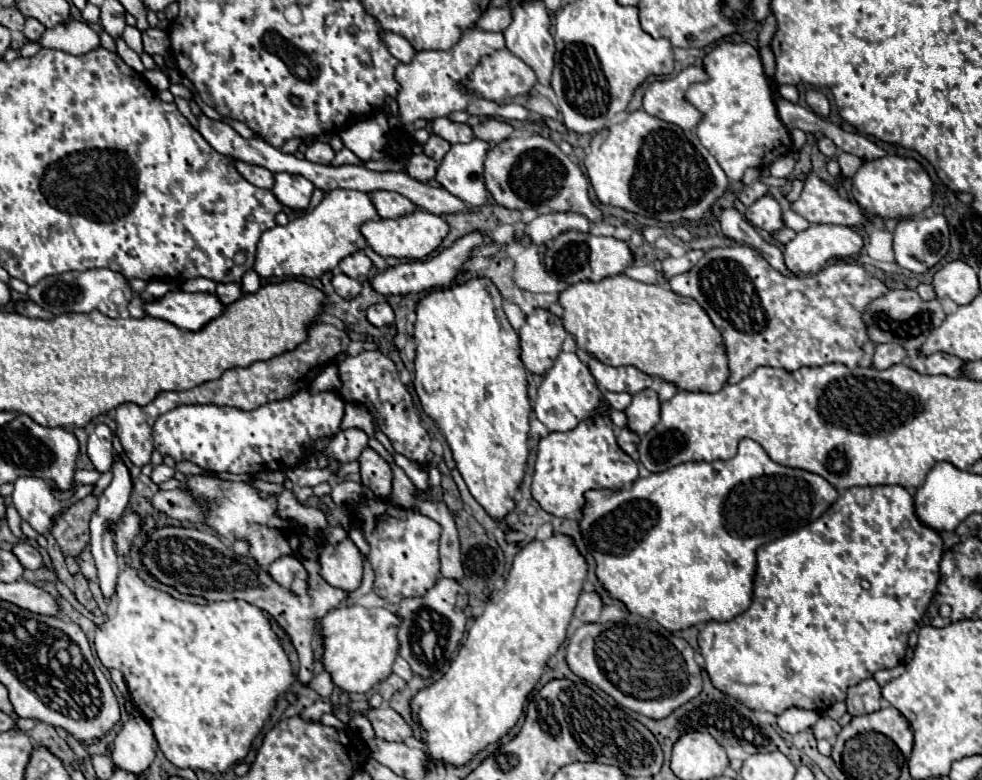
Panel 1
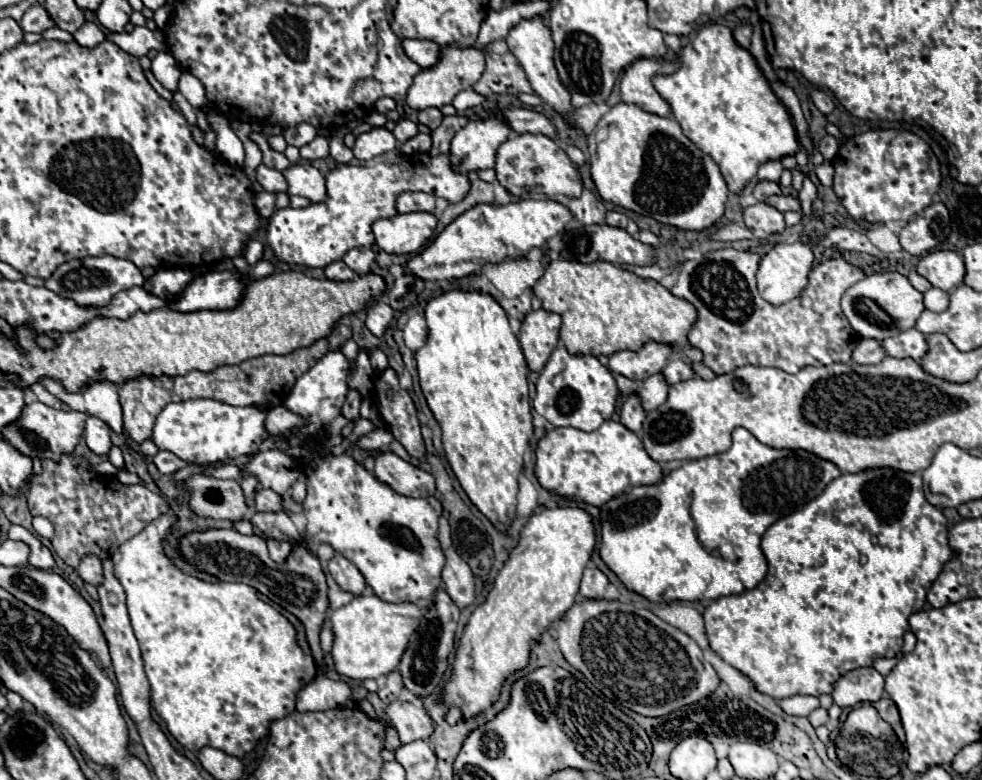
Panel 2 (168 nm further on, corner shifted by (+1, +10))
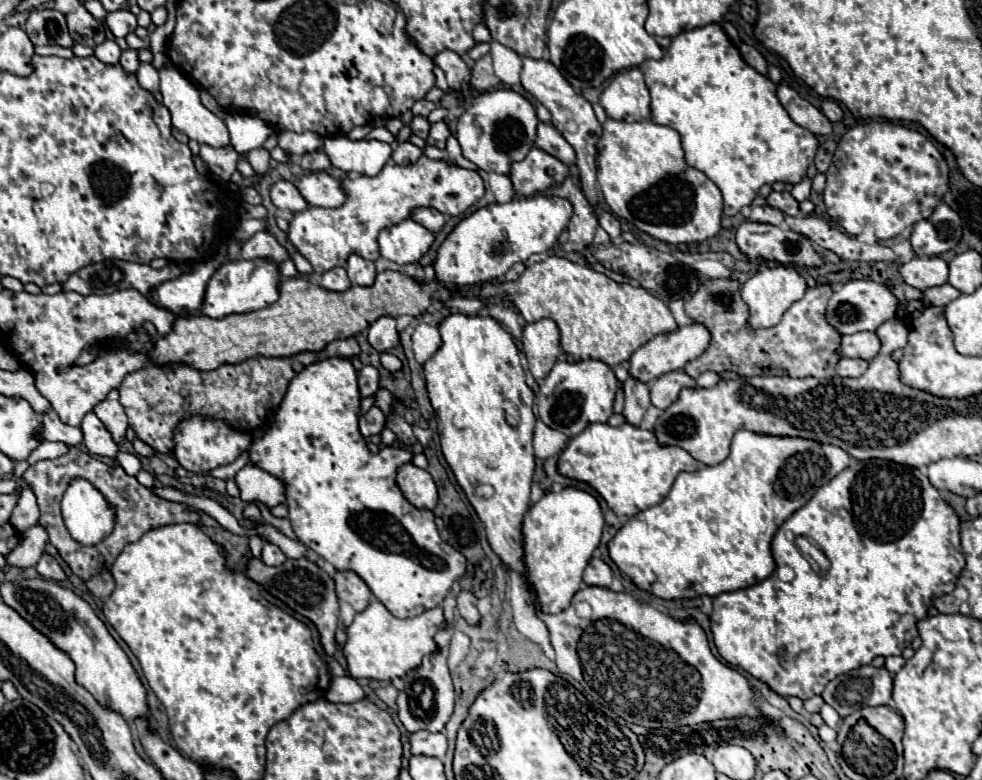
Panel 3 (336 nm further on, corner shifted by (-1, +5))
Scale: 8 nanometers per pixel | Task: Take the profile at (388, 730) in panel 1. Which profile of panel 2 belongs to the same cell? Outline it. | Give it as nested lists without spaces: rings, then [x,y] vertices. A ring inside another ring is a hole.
[[[392,702],[386,712],[398,730],[402,744],[414,740],[428,740],[434,734],[434,722],[422,706],[414,706],[408,702]]]

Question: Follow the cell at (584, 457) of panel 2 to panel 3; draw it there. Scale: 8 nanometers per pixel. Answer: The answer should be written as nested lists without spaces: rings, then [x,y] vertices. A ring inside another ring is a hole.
[[[592,423],[580,435],[572,437],[558,459],[558,473],[588,483],[618,517],[632,517],[638,511],[660,503],[678,473],[696,471],[698,461],[680,447],[660,447],[652,431],[644,431],[630,423],[610,427],[608,423]]]

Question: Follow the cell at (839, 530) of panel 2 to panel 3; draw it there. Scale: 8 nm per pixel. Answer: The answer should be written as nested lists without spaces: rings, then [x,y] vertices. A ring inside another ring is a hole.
[[[870,459],[870,461],[852,461],[850,467],[846,467],[840,475],[836,475],[830,483],[826,483],[824,487],[820,487],[816,491],[816,495],[802,507],[798,509],[788,521],[782,523],[782,527],[776,531],[774,539],[772,539],[772,557],[776,561],[776,565],[790,565],[796,571],[796,577],[792,583],[782,583],[776,575],[770,575],[768,579],[740,589],[740,591],[732,591],[732,593],[722,593],[718,597],[714,597],[714,611],[710,615],[710,629],[714,635],[714,645],[720,653],[722,659],[726,659],[730,665],[744,669],[746,673],[750,673],[752,677],[760,679],[762,683],[766,683],[774,693],[782,695],[782,697],[798,697],[802,701],[820,695],[824,691],[824,687],[836,679],[842,673],[848,673],[852,669],[870,665],[874,661],[874,657],[890,657],[890,655],[902,655],[902,651],[906,647],[910,647],[912,639],[918,635],[916,631],[916,623],[920,619],[924,619],[928,615],[928,607],[932,605],[932,599],[938,595],[946,595],[954,589],[954,583],[960,575],[960,571],[964,569],[964,555],[962,555],[962,547],[960,547],[960,519],[954,513],[954,509],[940,497],[940,493],[930,485],[928,477],[924,471],[906,467],[906,465],[898,465],[892,461],[882,461],[882,459]],[[798,535],[806,535],[808,539],[812,539],[818,549],[830,559],[830,571],[822,577],[818,573],[814,573],[808,565],[808,561],[804,561],[798,545],[796,545],[796,537]],[[784,651],[786,653],[786,661],[780,663],[778,653]]]

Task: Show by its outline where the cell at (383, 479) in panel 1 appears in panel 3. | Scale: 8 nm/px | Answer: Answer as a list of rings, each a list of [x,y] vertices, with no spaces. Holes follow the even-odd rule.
[[[406,463],[406,465],[398,467],[396,483],[398,483],[400,491],[404,493],[404,497],[412,505],[416,505],[420,509],[434,509],[436,507],[438,491],[436,491],[436,485],[434,485],[428,471],[418,469],[412,463]]]

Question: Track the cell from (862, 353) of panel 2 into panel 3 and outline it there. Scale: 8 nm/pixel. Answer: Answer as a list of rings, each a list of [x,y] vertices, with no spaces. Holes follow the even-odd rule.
[[[842,359],[836,367],[836,373],[840,377],[858,377],[866,371],[866,367],[868,367],[868,361],[864,359]]]

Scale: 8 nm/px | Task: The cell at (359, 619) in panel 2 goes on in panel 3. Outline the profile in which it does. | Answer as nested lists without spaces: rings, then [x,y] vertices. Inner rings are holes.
[[[372,601],[366,611],[356,613],[354,621],[346,625],[346,643],[342,653],[348,661],[348,671],[354,679],[376,679],[388,681],[394,677],[404,677],[408,671],[418,667],[424,655],[436,651],[434,633],[444,627],[442,607],[434,607],[416,617],[398,619],[380,601]]]

